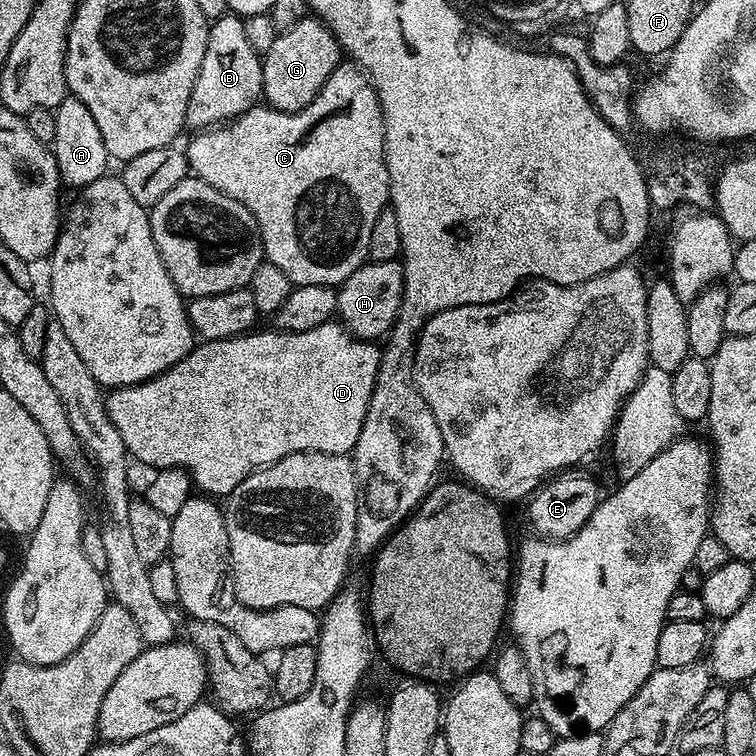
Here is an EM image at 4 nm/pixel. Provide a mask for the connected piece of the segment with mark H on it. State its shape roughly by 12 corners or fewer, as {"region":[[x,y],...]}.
{"region":[[399,259],[365,262],[339,285],[336,316],[376,342],[403,297]]}

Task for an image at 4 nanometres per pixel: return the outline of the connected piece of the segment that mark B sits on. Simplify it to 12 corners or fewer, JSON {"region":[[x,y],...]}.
{"region":[[243,19],[211,21],[185,125],[235,120],[261,99]]}

